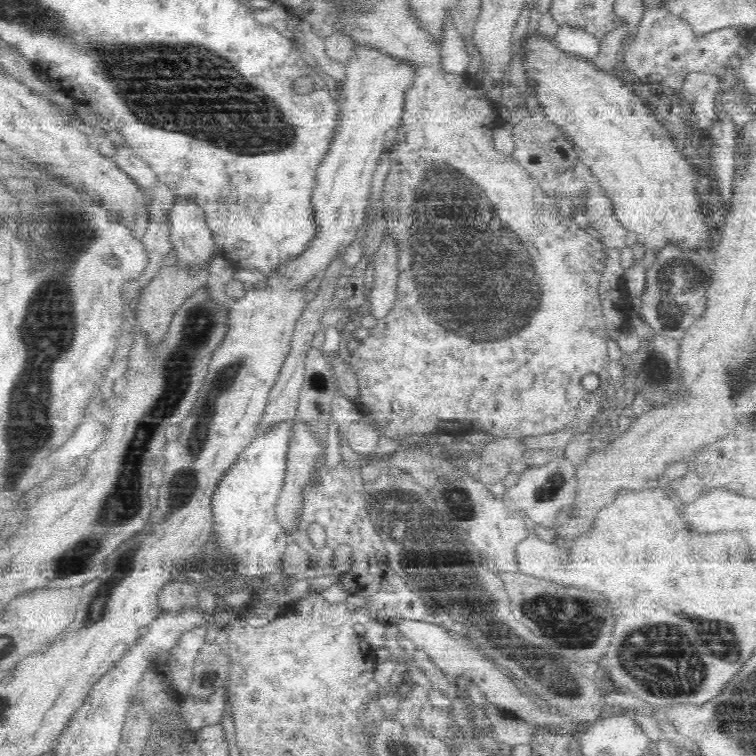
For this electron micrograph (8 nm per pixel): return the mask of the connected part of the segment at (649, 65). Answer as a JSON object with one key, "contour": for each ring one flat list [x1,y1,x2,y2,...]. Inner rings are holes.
{"contour":[[648,8,644,12,644,20,638,27,638,38,634,42,622,44,624,50,624,66,628,70,630,76,634,76,638,82,652,82,652,80,662,80,668,72,680,72,683,70,687,73,704,72,708,75,716,76,720,82,730,83,732,71,730,69,730,59,738,49,745,44,745,38,741,34,741,30,736,32,737,28,719,29,710,32,703,40,694,40,692,29,688,26,688,22,682,17,668,12,666,8]]}

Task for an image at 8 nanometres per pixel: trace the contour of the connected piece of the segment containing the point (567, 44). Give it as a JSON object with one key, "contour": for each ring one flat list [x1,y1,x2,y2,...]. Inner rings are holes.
{"contour":[[568,26,559,28,554,43,558,51,582,63,594,63,599,54,600,44,596,43,594,38,586,32,570,29]]}

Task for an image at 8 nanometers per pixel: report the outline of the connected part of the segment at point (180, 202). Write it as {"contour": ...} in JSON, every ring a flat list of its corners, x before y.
{"contour":[[177,199,170,212,169,243,173,248,172,255,175,256,177,267,188,274,207,272,212,261,219,259,214,235,204,224,204,220,200,208,183,199]]}

